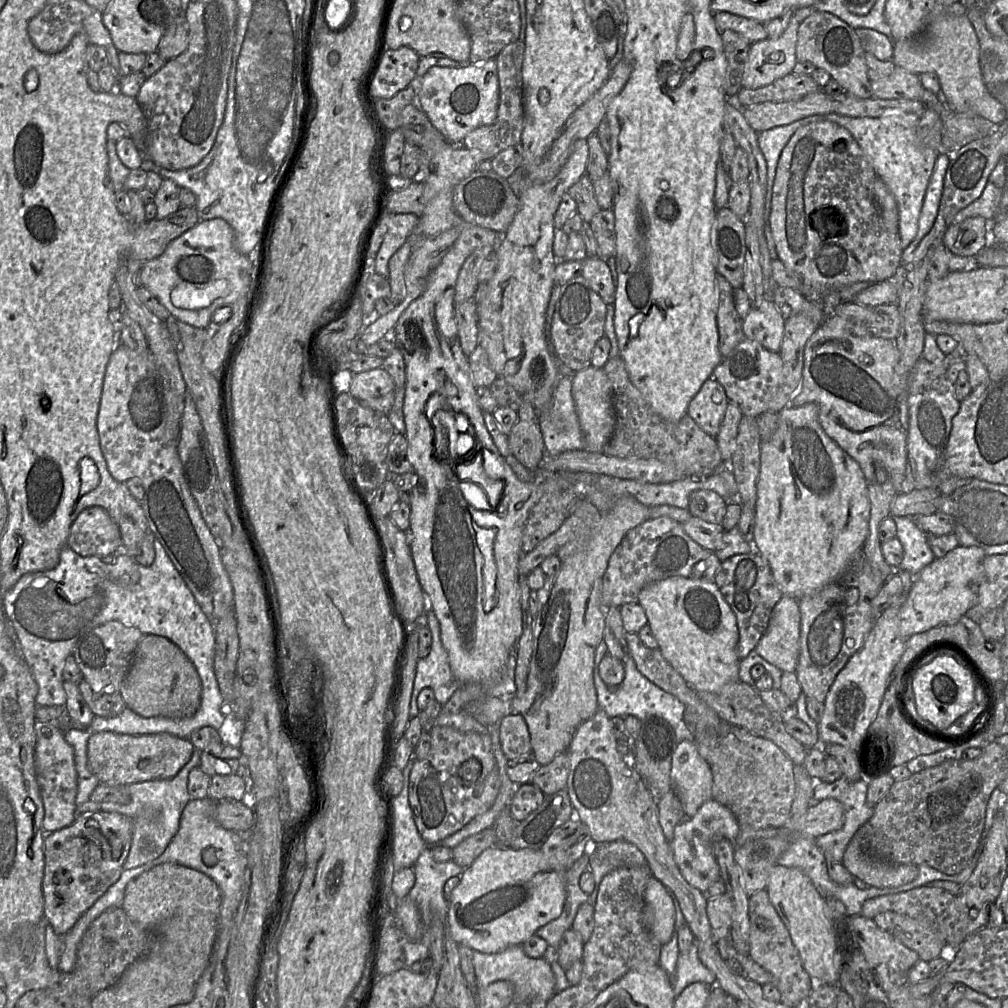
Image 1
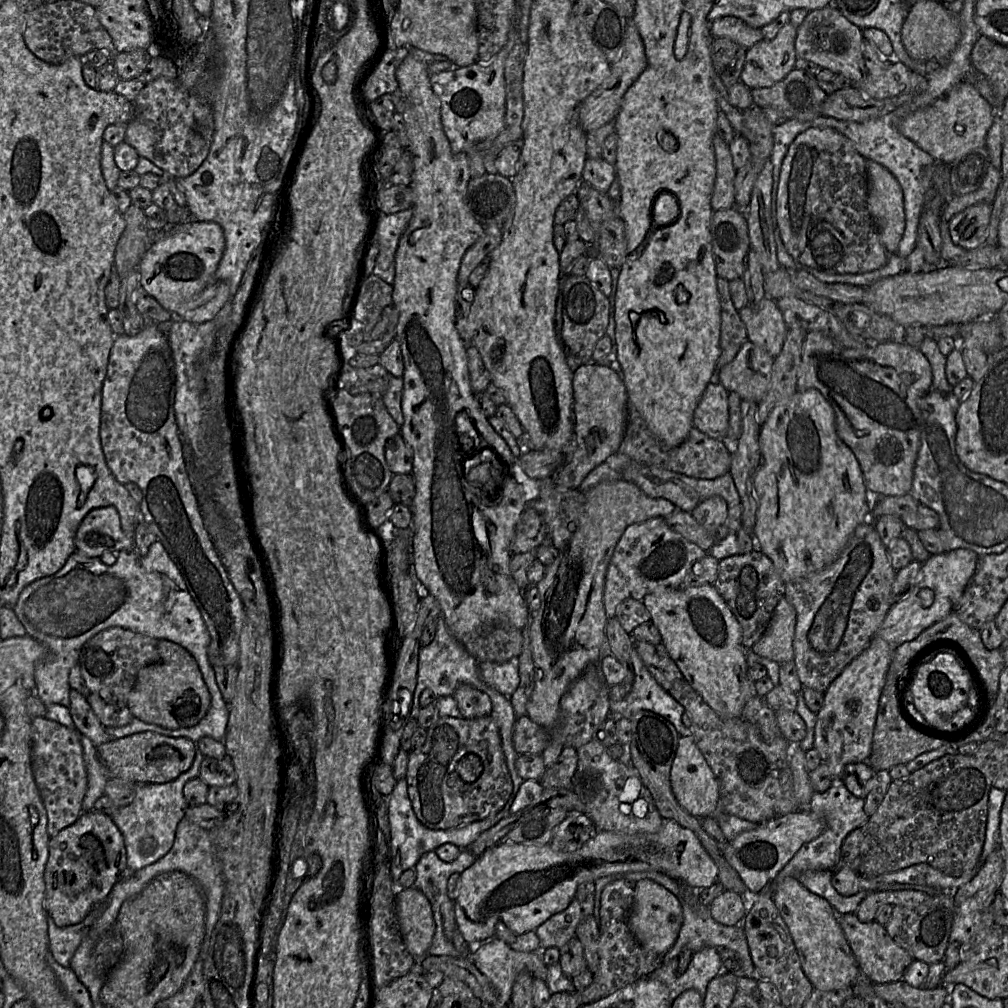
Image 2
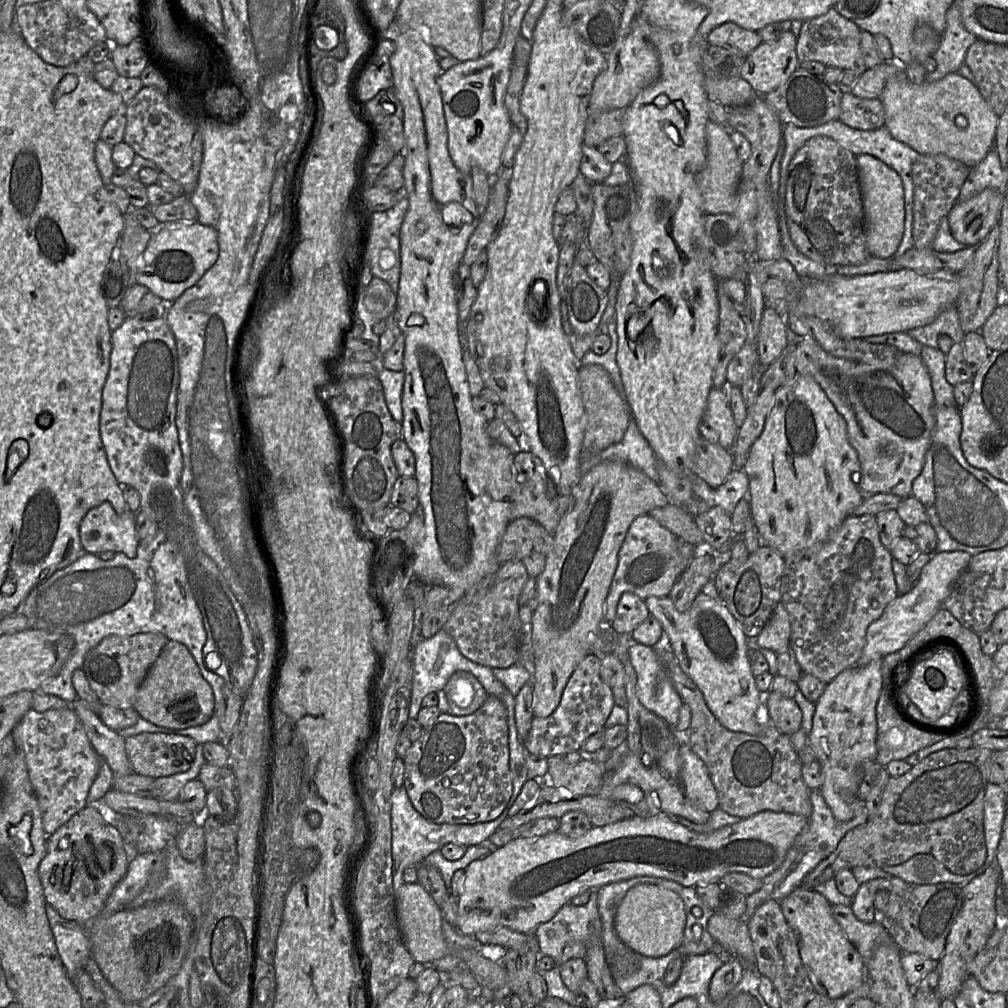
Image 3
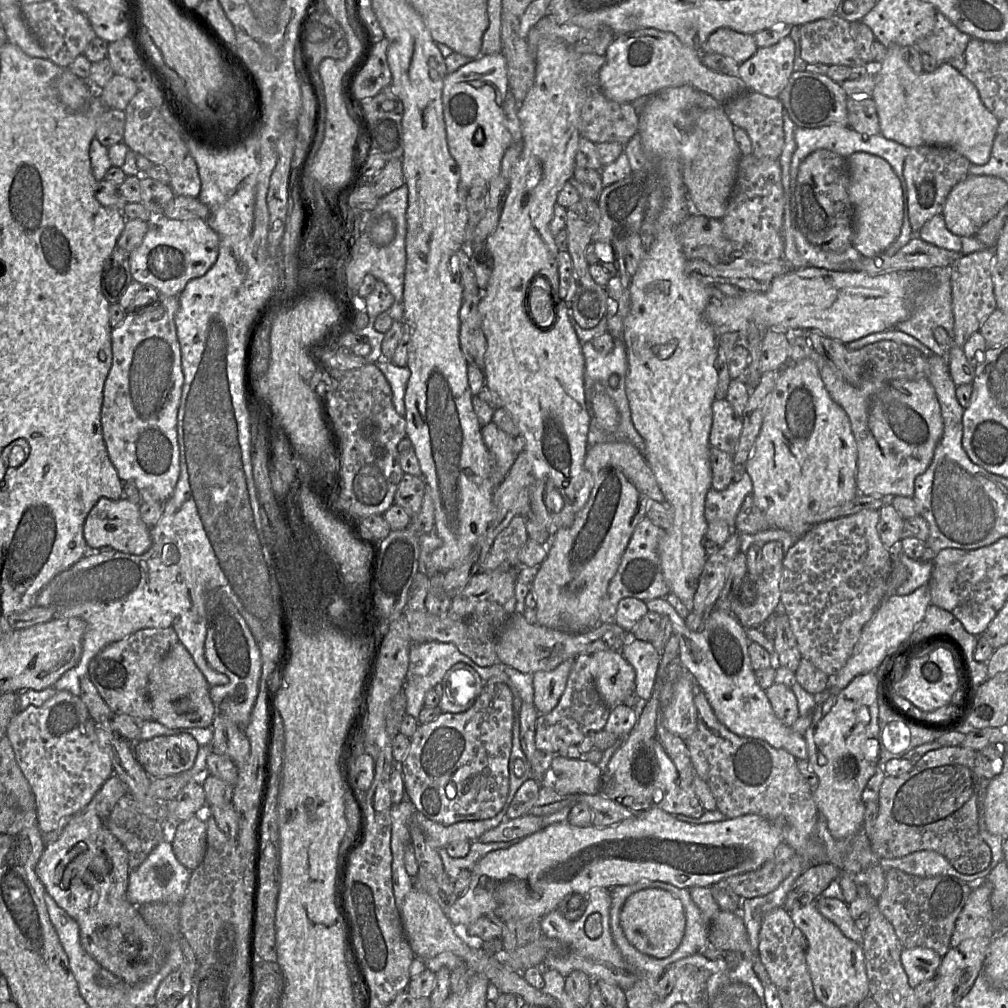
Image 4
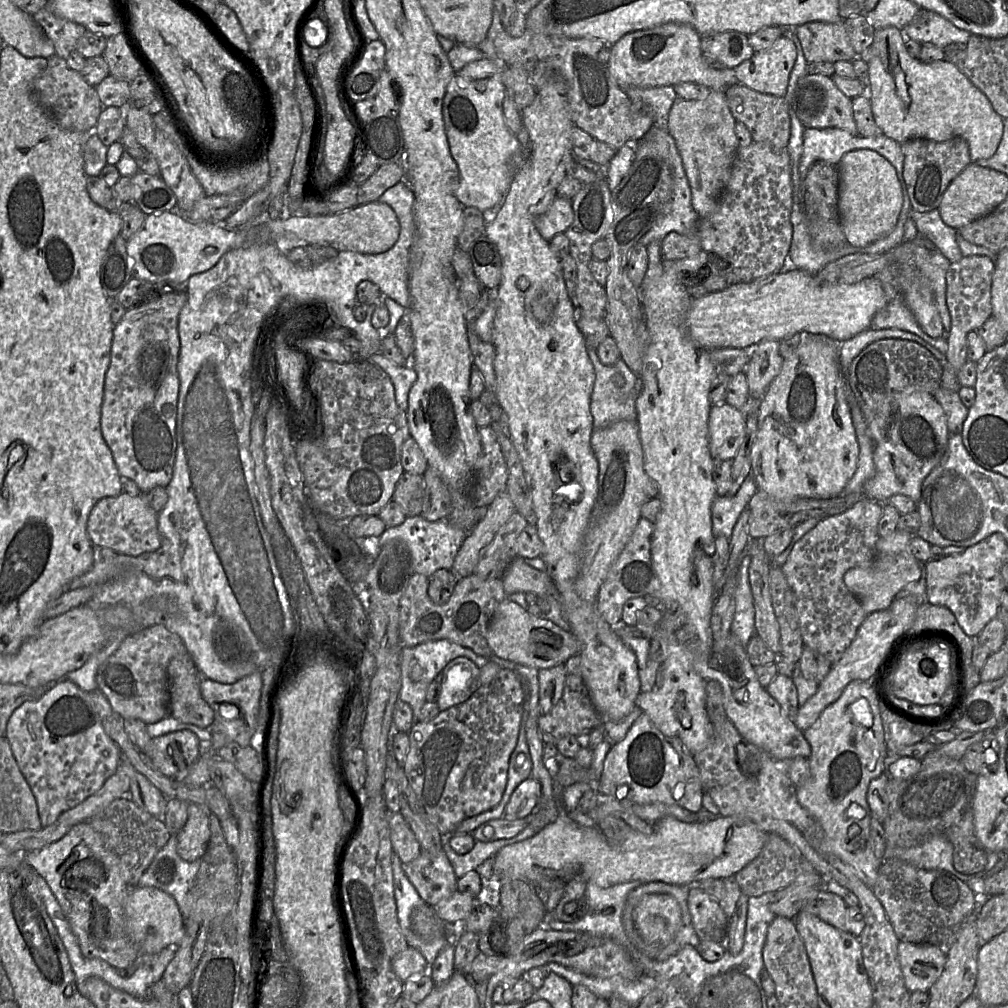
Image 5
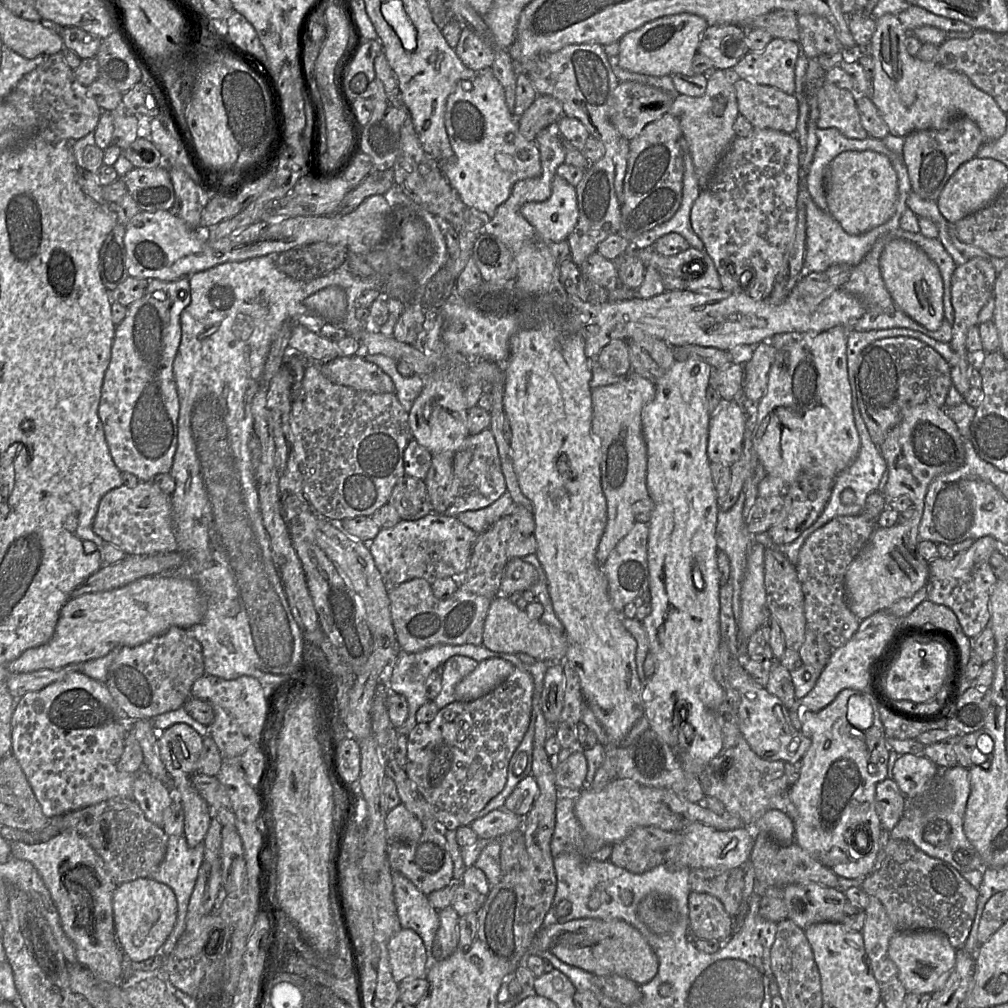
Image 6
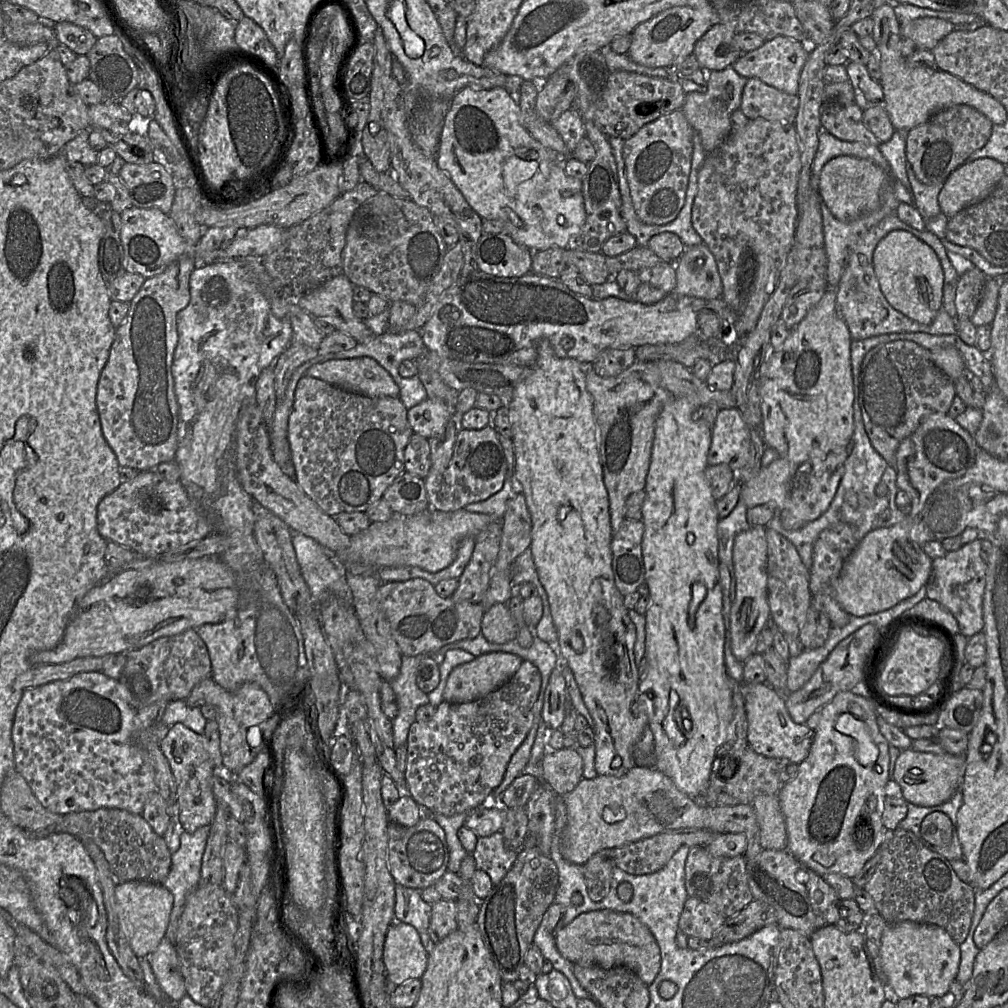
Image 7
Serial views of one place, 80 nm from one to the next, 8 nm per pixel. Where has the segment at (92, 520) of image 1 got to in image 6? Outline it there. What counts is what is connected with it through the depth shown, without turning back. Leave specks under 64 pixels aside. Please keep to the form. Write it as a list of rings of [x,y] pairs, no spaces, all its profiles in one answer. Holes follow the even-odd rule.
[[[140,481],[136,487],[122,485],[105,494],[98,506],[93,521],[93,531],[104,543],[110,543],[127,555],[157,554],[177,550],[177,541],[172,529],[171,495],[164,493],[153,481]]]

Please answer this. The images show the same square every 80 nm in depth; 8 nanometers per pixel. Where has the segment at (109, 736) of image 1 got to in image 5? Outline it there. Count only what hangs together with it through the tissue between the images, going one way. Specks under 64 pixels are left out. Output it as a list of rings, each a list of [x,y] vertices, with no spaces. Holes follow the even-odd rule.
[[[190,730],[174,731],[153,738],[144,753],[169,777],[182,776],[200,755],[200,740]]]

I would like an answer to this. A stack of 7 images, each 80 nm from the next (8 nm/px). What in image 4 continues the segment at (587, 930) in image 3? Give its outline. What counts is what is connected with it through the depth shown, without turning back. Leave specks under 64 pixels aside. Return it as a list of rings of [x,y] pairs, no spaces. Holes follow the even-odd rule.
[[[592,888],[589,892],[589,902],[582,917],[576,921],[567,920],[562,913],[554,910],[541,918],[542,934],[548,938],[557,939],[565,944],[569,953],[564,957],[547,957],[550,970],[554,969],[564,977],[575,970],[580,970],[588,975],[592,984],[603,980],[610,984],[619,986],[624,992],[630,989],[636,982],[636,976],[627,966],[623,957],[615,945],[610,927],[611,889]],[[598,913],[602,916],[602,933],[593,939],[585,932],[585,923],[592,915]]]

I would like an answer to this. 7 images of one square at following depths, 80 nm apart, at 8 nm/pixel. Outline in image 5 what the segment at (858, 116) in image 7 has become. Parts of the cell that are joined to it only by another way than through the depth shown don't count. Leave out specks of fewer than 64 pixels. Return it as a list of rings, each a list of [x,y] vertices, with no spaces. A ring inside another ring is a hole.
[[[807,73],[801,77],[794,89],[789,106],[806,128],[836,127],[853,135],[858,134],[853,116],[852,99],[838,89],[830,76]]]

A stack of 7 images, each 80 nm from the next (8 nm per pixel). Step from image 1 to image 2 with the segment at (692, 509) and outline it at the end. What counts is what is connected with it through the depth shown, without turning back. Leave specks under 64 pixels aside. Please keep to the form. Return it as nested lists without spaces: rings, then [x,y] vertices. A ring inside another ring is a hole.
[[[720,496],[703,500],[692,510],[691,515],[706,529],[715,543],[730,532],[727,527],[728,505]]]

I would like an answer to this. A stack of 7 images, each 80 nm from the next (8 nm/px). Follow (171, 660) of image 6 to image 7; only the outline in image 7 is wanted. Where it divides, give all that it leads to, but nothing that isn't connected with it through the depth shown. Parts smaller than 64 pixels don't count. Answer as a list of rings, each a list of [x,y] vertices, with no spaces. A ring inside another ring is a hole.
[[[189,629],[127,652],[118,681],[130,696],[130,706],[138,711],[158,701],[185,700],[194,686],[211,677],[211,673],[207,647],[196,630]]]

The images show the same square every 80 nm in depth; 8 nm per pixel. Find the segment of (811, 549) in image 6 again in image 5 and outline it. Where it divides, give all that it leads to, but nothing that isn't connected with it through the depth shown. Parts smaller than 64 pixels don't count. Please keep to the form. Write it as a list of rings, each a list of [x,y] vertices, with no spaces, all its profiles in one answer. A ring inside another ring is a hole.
[[[864,497],[846,511],[820,520],[793,546],[782,572],[793,591],[795,607],[803,643],[825,656],[835,664],[856,636],[859,626],[867,617],[859,600],[844,583],[844,574],[854,567],[867,568],[875,558],[876,543],[880,537],[878,522],[883,512],[883,504]]]

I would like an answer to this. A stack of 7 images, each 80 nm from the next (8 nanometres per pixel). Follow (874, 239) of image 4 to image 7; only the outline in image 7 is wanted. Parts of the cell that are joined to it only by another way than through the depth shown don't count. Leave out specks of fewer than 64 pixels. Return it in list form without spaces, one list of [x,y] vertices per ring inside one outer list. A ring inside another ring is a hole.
[[[837,156],[829,160],[822,168],[818,194],[829,211],[842,222],[851,222],[863,214],[873,212],[879,206],[883,184],[894,181],[891,173],[865,158]]]

